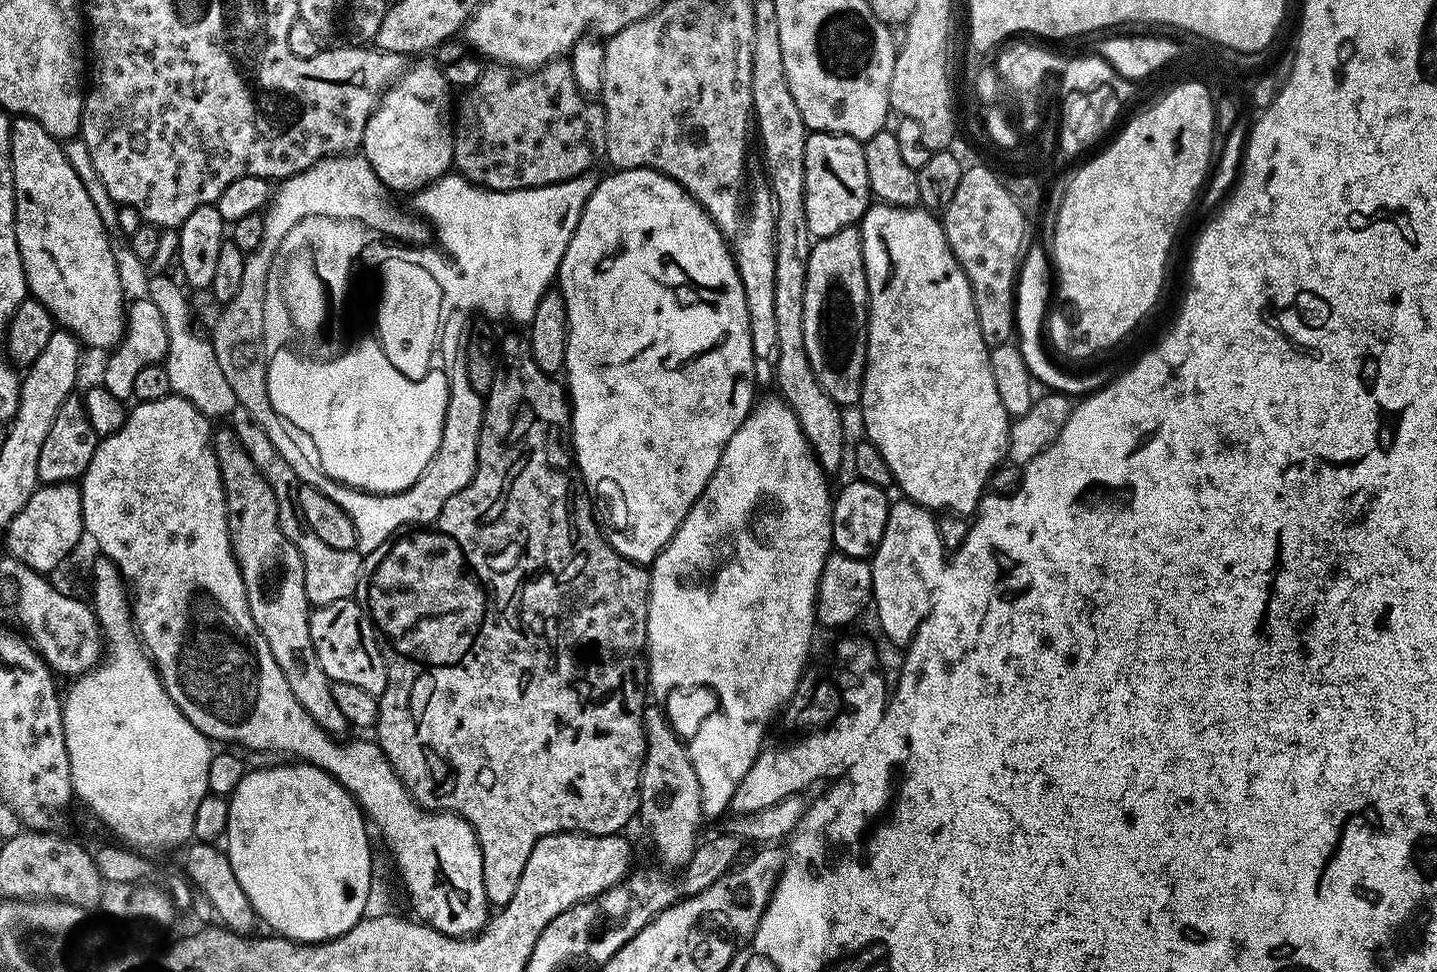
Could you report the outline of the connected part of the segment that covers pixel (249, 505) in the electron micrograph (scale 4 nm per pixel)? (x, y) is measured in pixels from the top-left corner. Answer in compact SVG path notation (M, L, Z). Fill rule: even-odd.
M231 427L215 429L214 447L226 494L232 553L236 555L240 567L250 614L262 638L266 638L270 654L274 654L274 662L278 662L282 674L286 674L286 682L290 682L294 698L302 702L306 714L310 714L310 718L314 718L314 722L327 732L347 733L344 731L349 731L350 725L334 703L332 681L328 679L326 670L322 670L322 662L318 662L318 654L310 638L310 605L302 554L280 529L274 490L270 490L270 482L262 478Z

